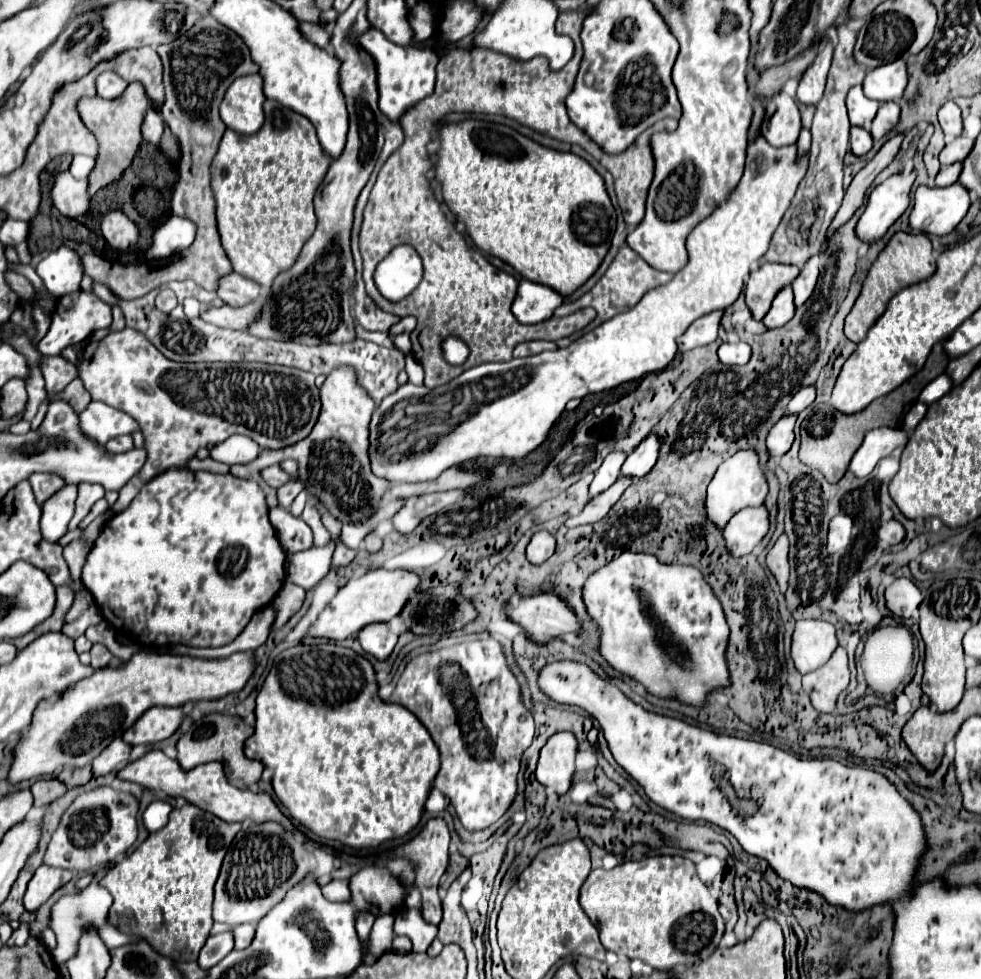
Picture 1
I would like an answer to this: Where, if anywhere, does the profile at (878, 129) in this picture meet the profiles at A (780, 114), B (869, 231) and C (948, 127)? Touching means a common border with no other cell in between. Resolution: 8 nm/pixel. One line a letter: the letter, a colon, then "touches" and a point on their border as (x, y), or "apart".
A: apart
B: apart
C: apart

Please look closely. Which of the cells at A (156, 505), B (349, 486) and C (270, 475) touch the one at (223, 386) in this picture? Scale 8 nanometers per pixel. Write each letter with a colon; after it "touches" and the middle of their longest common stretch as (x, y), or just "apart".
A: touches (149, 481)
B: touches (308, 432)
C: apart

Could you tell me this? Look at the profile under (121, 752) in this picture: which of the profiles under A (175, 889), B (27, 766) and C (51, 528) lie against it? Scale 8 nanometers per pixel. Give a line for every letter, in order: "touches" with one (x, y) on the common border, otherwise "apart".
A: apart
B: touches (105, 746)
C: apart

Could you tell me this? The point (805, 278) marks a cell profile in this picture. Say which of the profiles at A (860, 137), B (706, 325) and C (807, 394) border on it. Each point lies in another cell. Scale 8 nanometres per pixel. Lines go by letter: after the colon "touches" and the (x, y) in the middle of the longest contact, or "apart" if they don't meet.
A: apart
B: apart
C: apart

